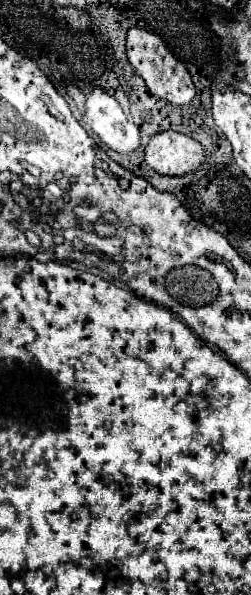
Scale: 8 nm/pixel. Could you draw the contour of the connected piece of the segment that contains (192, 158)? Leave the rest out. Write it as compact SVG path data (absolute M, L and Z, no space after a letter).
M164 131L150 139L144 161L160 175L180 177L202 167L204 147L188 135Z

